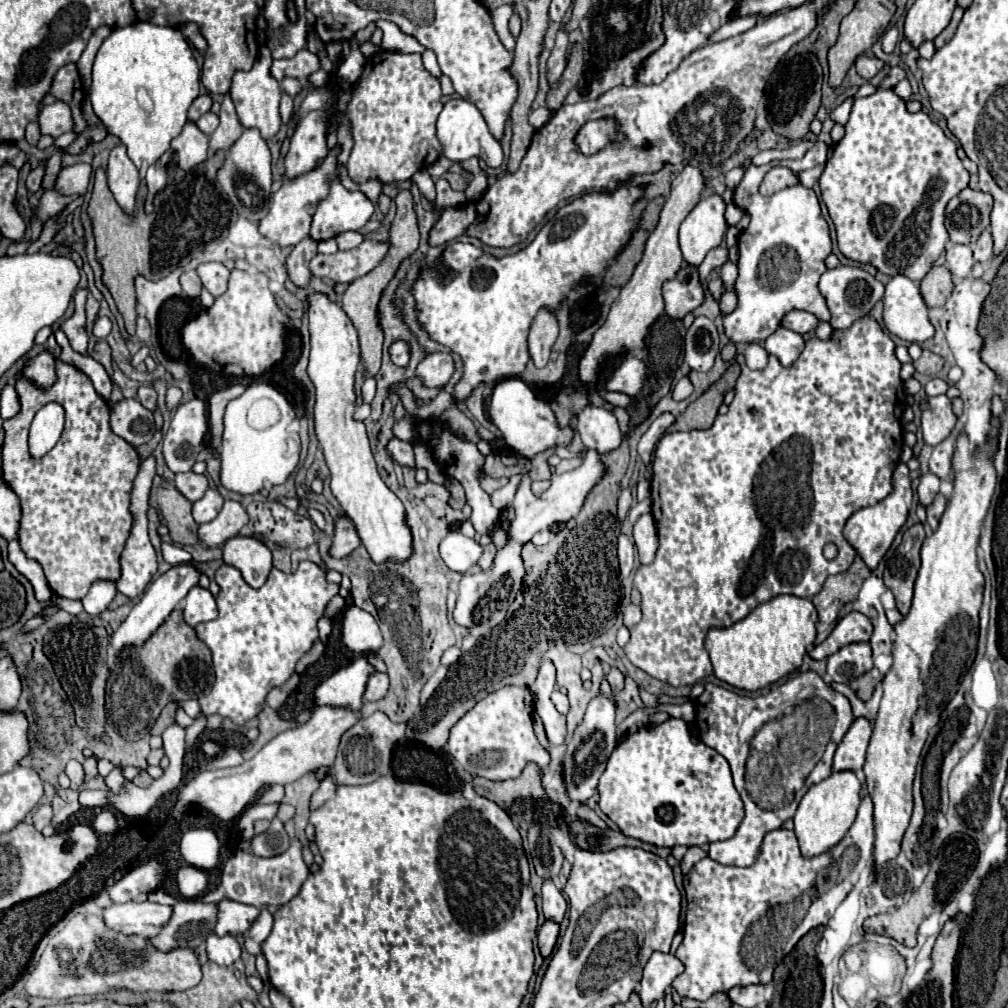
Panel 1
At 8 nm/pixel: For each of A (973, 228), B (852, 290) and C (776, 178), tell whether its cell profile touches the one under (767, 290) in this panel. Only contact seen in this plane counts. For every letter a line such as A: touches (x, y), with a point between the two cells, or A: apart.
A: apart
B: touches (823, 295)
C: touches (780, 189)

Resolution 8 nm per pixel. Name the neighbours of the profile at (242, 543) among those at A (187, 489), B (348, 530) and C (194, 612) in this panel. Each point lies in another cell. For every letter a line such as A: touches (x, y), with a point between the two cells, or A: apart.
A: apart
B: apart
C: apart

